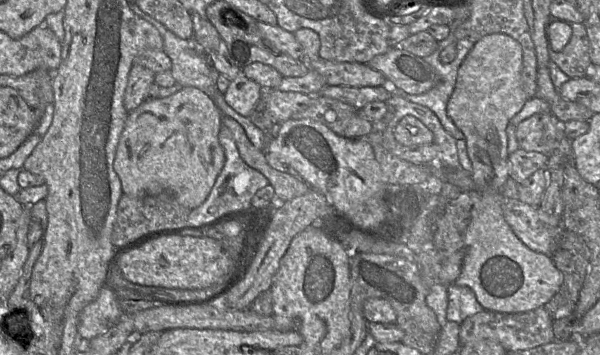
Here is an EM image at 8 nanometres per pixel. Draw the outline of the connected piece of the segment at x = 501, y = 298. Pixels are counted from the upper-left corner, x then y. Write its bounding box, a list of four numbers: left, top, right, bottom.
[323,33,563,314]

